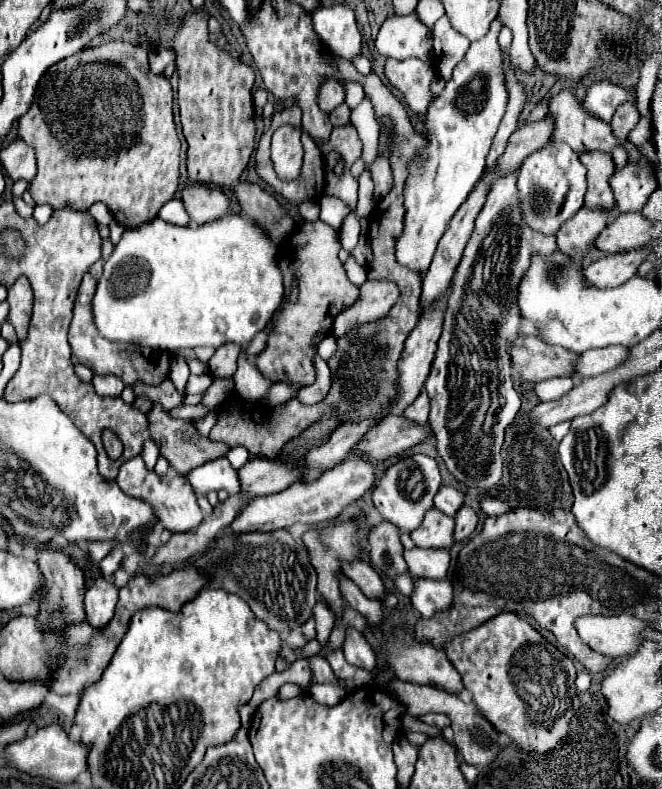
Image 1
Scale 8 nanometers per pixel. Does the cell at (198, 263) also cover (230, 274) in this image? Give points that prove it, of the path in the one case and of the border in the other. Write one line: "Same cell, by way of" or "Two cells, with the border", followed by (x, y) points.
Same cell, by way of (214, 263)

